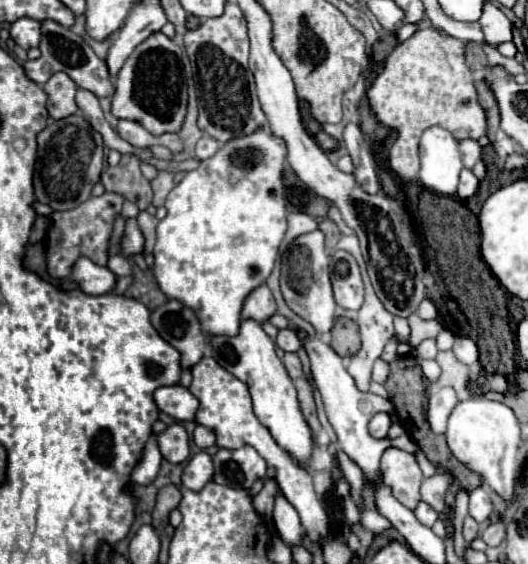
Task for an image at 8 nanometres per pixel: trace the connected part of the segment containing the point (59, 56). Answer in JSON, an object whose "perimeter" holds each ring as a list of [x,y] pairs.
{"perimeter":[[[43,20],[39,50],[41,50],[41,56],[37,60],[27,60],[27,64],[25,64],[25,72],[33,82],[45,84],[51,78],[51,74],[65,72],[77,84],[77,88],[85,88],[99,98],[113,94],[113,80],[107,74],[105,62],[99,60],[97,54],[89,48],[89,44],[81,36],[71,32],[69,28],[65,28],[53,20]]]}

